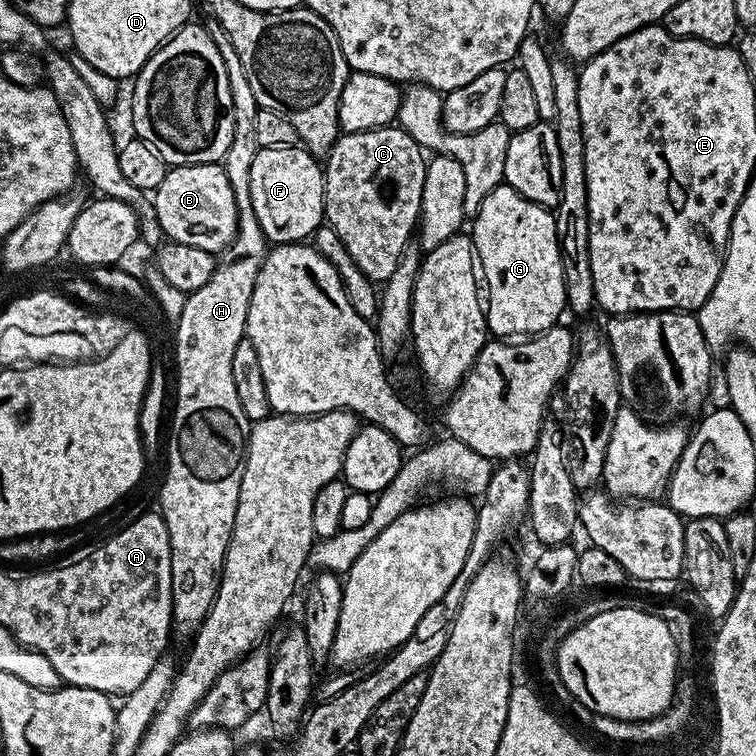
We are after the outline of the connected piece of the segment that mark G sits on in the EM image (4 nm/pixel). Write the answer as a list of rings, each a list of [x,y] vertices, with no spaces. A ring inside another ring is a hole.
[[[502,183],[486,194],[471,224],[472,247],[486,285],[487,331],[496,338],[524,338],[553,327],[566,308],[555,215]]]

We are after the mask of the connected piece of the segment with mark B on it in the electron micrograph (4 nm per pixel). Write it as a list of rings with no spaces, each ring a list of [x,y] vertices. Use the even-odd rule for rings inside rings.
[[[221,163],[175,165],[152,201],[161,233],[173,243],[195,246],[212,255],[223,253],[237,232],[237,200]]]

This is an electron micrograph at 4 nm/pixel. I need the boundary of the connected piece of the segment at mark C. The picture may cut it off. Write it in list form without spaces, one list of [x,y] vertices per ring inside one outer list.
[[[399,126],[341,135],[326,153],[324,219],[342,238],[350,258],[374,282],[394,274],[394,266],[418,228],[426,156],[414,137]]]

